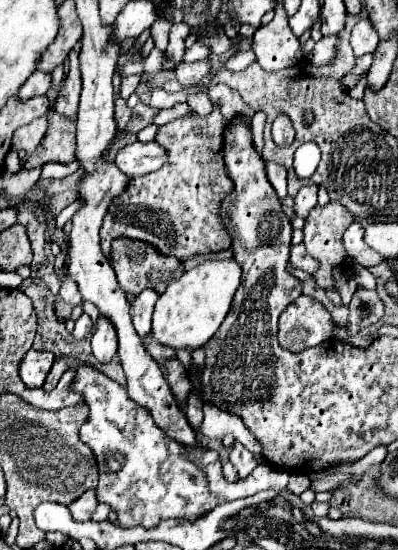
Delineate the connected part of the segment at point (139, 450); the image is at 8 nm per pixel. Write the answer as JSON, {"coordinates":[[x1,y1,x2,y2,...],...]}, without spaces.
{"coordinates":[[80,362,70,384,72,392,84,396,90,406,88,422,80,428,80,438,92,448,98,460,98,500,116,510,120,526,154,528,164,518,194,520,218,504,258,494,262,490,284,490,288,472,260,464,246,480,228,484,222,476,220,456,206,448,188,448,168,438,152,420,152,414,128,398,124,386,108,378,88,362]]}

